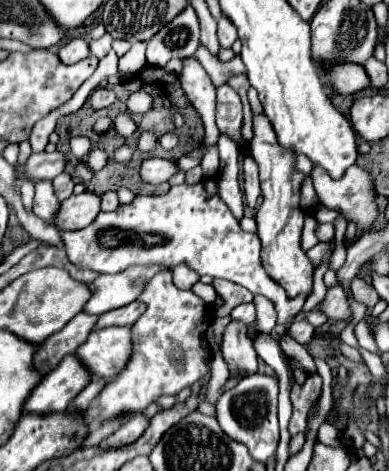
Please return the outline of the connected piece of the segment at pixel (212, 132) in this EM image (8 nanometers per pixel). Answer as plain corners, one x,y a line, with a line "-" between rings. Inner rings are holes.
190,57
182,61
182,73
180,81
184,85
184,93
188,99
196,105
198,113
202,115
204,127
206,127
206,143
216,143
218,141
218,127
214,121
214,107
216,107
216,89
206,73
206,69
200,65
198,59

